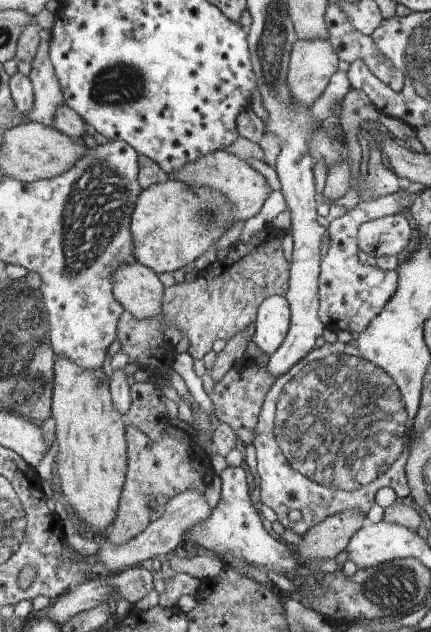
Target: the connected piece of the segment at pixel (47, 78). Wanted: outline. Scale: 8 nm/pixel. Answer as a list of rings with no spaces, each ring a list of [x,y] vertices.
[[[40,29],[40,43],[37,52],[41,52],[41,62],[35,60],[35,66],[41,66],[41,98],[35,98],[35,110],[41,112],[42,125],[54,128],[54,116],[58,108],[66,104],[58,76],[53,72],[53,65],[49,58],[51,30]]]

